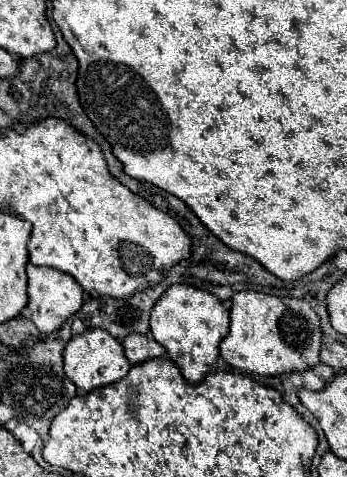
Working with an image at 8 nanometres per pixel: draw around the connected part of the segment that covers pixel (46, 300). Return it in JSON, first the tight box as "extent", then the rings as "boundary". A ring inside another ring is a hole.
{"extent":[28,265,84,333],"boundary":[[[28,265],[28,317],[38,327],[40,333],[58,331],[84,303],[82,287],[68,273],[50,269],[50,267],[34,267]]]}

